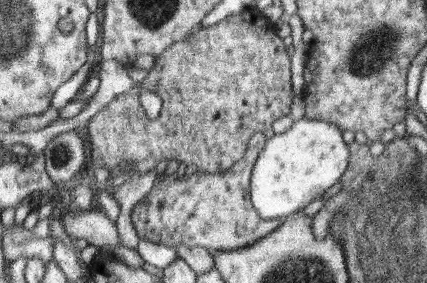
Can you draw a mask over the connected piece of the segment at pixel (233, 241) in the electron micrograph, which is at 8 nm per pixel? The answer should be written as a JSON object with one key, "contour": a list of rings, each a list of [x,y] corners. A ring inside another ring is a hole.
{"contour":[[[256,132],[252,135],[251,142],[248,142],[248,150],[244,153],[244,158],[240,162],[232,165],[226,171],[218,173],[206,173],[196,171],[188,175],[188,178],[176,178],[176,174],[166,174],[164,167],[158,173],[158,179],[154,181],[152,189],[145,196],[145,199],[134,205],[132,210],[132,224],[138,233],[140,240],[146,240],[164,247],[171,247],[176,250],[178,246],[201,247],[210,252],[216,251],[236,251],[245,247],[250,247],[264,236],[271,235],[282,224],[280,219],[263,220],[251,204],[251,178],[252,171],[255,170],[256,159],[264,150],[264,145],[268,142],[264,133]]]}

